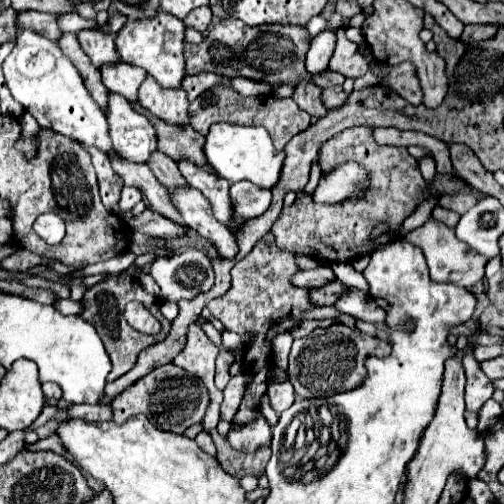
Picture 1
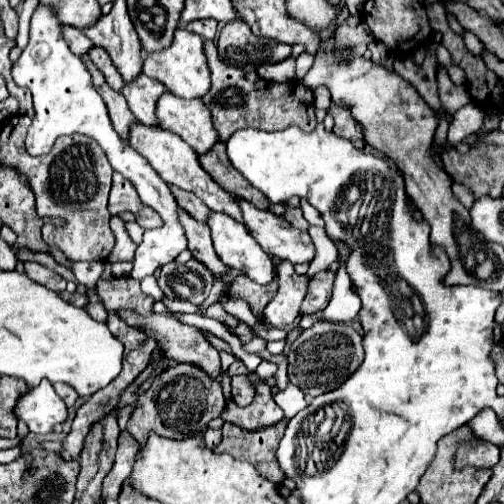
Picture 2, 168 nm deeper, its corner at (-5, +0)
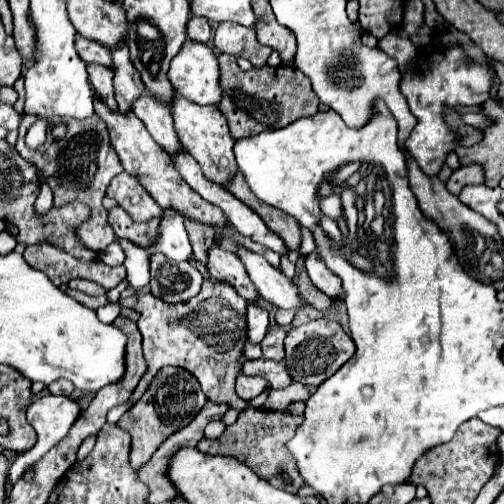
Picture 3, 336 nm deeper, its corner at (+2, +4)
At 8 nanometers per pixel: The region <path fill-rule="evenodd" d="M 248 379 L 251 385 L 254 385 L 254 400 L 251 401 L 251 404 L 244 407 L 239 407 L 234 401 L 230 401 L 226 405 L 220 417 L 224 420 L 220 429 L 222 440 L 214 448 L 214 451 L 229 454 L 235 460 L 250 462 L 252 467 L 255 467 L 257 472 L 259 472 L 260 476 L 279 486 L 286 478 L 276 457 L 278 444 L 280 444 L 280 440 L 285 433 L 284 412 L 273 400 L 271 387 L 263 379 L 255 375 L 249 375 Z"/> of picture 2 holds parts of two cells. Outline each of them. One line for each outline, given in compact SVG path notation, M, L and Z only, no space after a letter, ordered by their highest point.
M249 375L248 379L251 385L254 385L254 400L244 407L230 401L220 418L223 418L224 422L234 424L238 428L249 429L251 432L285 421L283 410L272 398L271 387L258 376Z
M281 421L251 432L224 422L220 429L221 443L214 451L229 454L235 460L250 462L260 476L279 486L286 476L277 462L276 450L284 436L285 427L285 421Z

